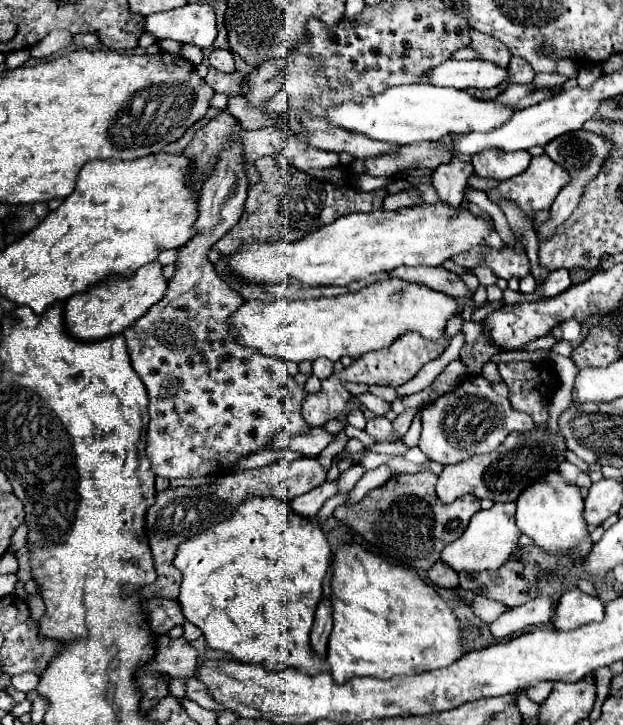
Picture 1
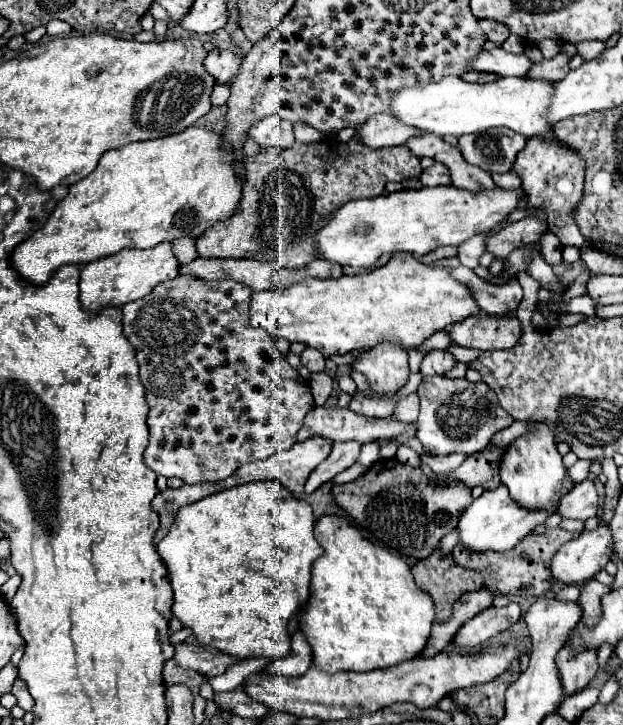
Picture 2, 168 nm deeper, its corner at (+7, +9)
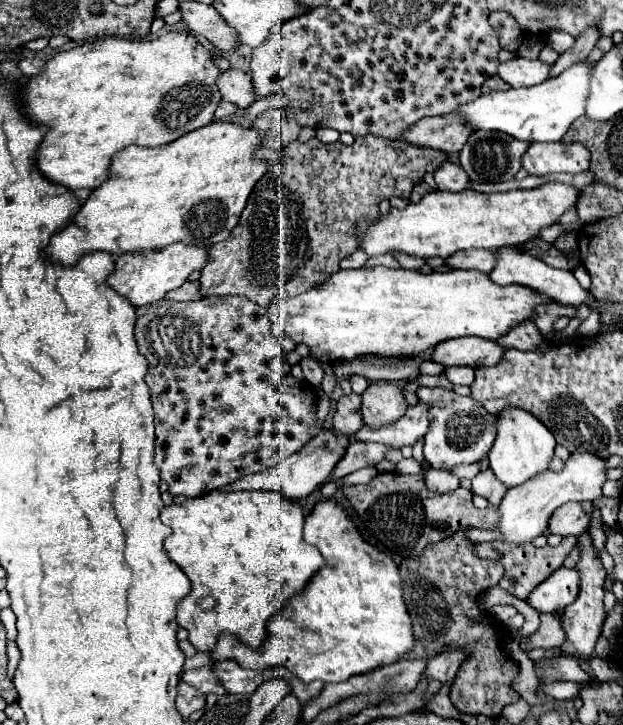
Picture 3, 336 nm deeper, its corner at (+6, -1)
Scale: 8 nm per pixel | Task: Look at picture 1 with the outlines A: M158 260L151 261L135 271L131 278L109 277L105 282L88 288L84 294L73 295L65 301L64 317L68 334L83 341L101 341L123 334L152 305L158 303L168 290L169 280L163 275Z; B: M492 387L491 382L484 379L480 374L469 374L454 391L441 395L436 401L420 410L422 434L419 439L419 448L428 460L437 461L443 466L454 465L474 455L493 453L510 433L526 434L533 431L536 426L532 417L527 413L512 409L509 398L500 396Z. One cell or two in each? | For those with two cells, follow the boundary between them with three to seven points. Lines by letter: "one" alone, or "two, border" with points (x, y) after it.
A: one
B: one

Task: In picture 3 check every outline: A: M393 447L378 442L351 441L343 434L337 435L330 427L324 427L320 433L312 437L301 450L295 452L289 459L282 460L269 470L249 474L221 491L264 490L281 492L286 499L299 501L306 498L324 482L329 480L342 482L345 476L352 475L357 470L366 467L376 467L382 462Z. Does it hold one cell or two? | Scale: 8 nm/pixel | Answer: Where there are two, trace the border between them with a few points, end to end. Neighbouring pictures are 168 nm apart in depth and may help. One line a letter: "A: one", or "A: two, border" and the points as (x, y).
A: two, border (350, 440), (347, 448), (329, 475), (331, 479)

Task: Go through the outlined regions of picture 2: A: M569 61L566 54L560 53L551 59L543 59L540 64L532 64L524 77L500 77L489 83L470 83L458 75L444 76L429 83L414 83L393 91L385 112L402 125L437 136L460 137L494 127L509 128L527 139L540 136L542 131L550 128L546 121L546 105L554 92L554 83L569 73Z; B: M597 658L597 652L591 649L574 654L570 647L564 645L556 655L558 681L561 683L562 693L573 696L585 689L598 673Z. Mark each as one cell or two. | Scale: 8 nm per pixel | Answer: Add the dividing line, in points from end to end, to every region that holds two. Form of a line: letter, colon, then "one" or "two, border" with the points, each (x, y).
A: two, border (523, 77), (546, 80), (553, 83)
B: one

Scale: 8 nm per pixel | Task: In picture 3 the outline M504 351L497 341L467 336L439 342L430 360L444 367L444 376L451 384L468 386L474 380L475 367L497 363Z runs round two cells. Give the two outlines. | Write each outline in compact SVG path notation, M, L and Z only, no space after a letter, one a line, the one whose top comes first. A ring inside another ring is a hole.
M467 336L436 344L432 362L444 368L454 366L490 366L501 360L504 348L497 341Z
M454 366L443 369L444 376L450 380L451 384L470 385L475 377L475 367Z

